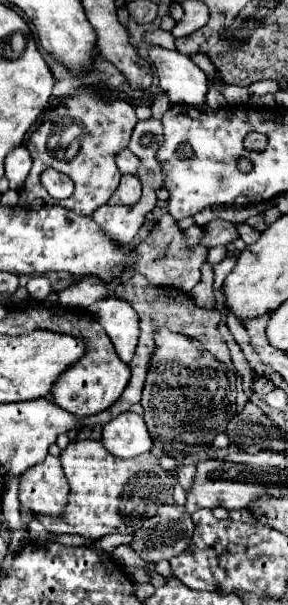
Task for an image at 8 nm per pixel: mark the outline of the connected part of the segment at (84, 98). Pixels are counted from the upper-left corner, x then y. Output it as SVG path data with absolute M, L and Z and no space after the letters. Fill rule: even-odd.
M81 88L79 94L63 98L55 106L47 108L43 118L45 122L29 136L27 142L27 150L33 158L33 168L23 188L19 190L19 204L29 206L33 200L41 198L45 204L65 206L77 214L89 216L95 208L109 200L113 190L117 190L121 172L117 170L115 154L117 150L129 146L133 126L137 124L135 108L127 100L109 100L105 94L95 92L93 88ZM61 120L65 120L65 124L61 124ZM45 168L55 168L73 180L75 192L71 198L57 200L47 194L39 182L39 174Z

